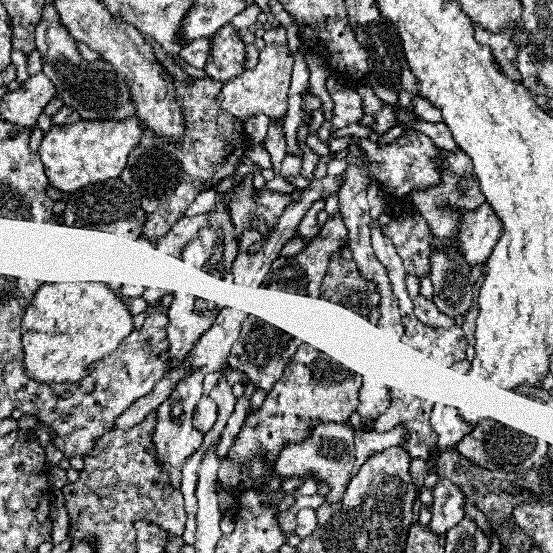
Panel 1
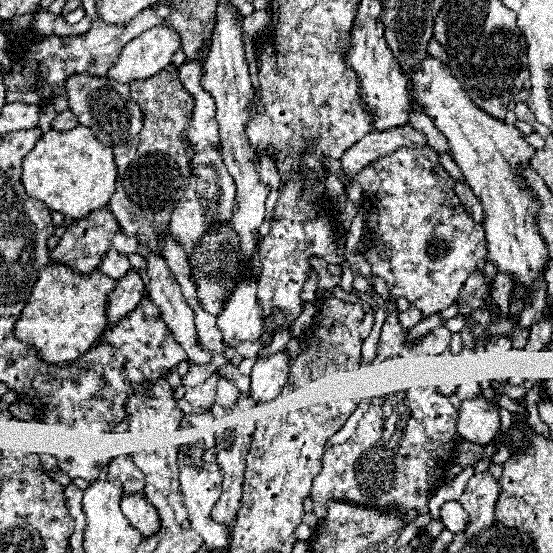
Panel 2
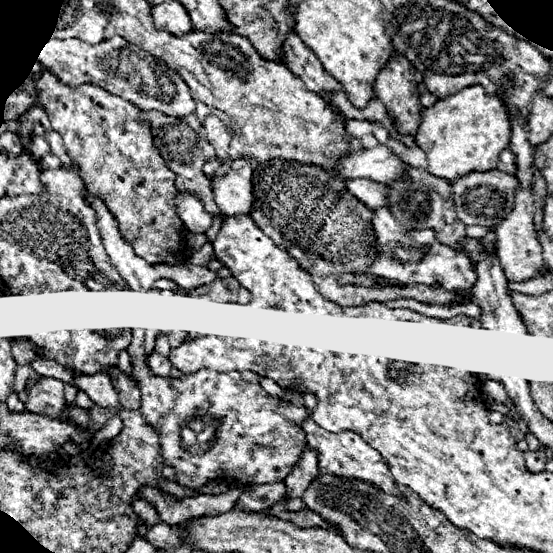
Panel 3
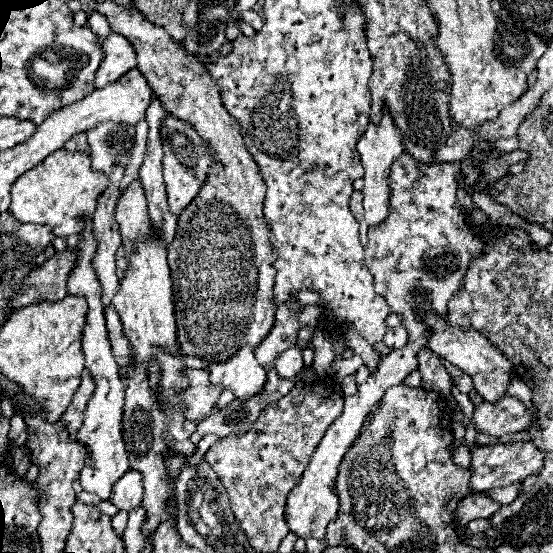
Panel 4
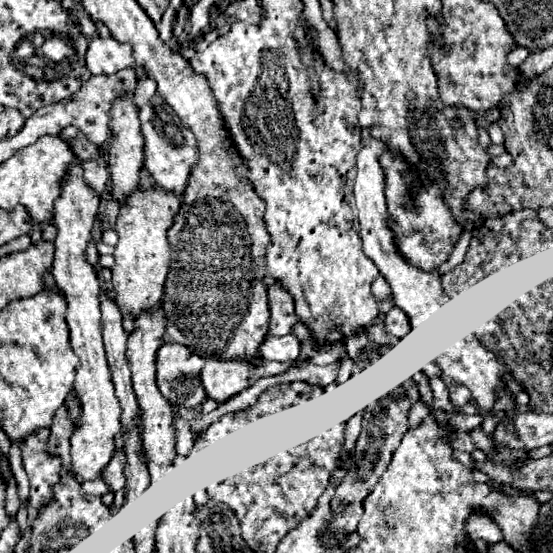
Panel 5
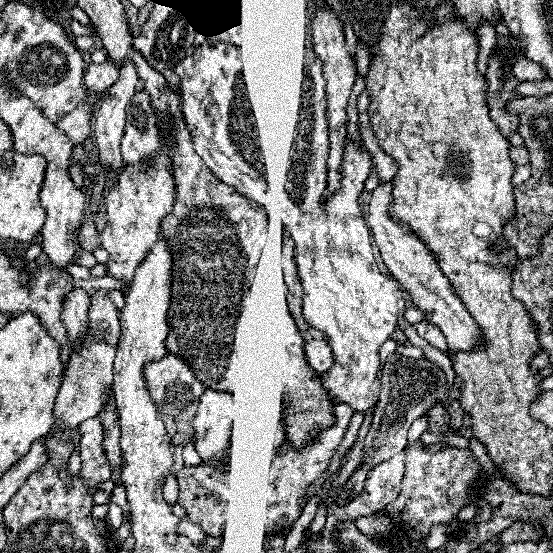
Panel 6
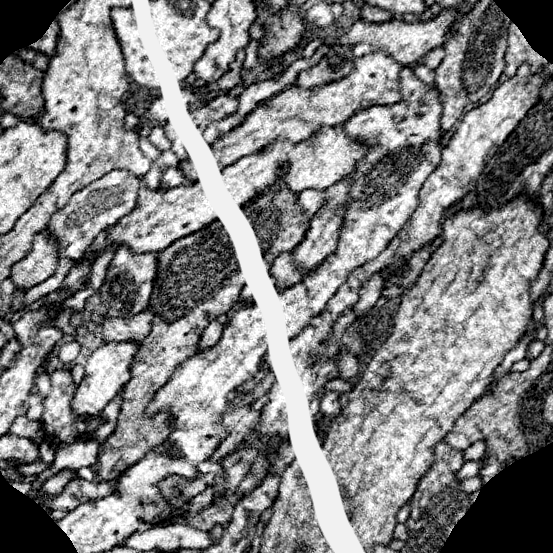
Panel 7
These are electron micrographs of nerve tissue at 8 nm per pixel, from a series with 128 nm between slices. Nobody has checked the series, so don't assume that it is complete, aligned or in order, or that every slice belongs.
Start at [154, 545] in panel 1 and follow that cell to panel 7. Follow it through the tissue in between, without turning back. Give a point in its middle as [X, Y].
[41, 262]

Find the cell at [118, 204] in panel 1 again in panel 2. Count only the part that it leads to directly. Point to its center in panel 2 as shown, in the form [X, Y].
[86, 242]

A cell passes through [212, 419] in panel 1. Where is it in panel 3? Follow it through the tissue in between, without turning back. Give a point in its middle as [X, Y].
[219, 139]

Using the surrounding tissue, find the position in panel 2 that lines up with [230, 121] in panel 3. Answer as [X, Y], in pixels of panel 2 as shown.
[185, 385]

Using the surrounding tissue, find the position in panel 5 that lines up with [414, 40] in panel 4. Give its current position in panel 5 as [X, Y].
[407, 28]

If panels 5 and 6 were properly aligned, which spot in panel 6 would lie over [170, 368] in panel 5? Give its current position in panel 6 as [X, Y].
[165, 385]

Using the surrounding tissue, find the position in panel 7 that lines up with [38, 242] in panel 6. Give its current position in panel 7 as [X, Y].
[148, 97]

